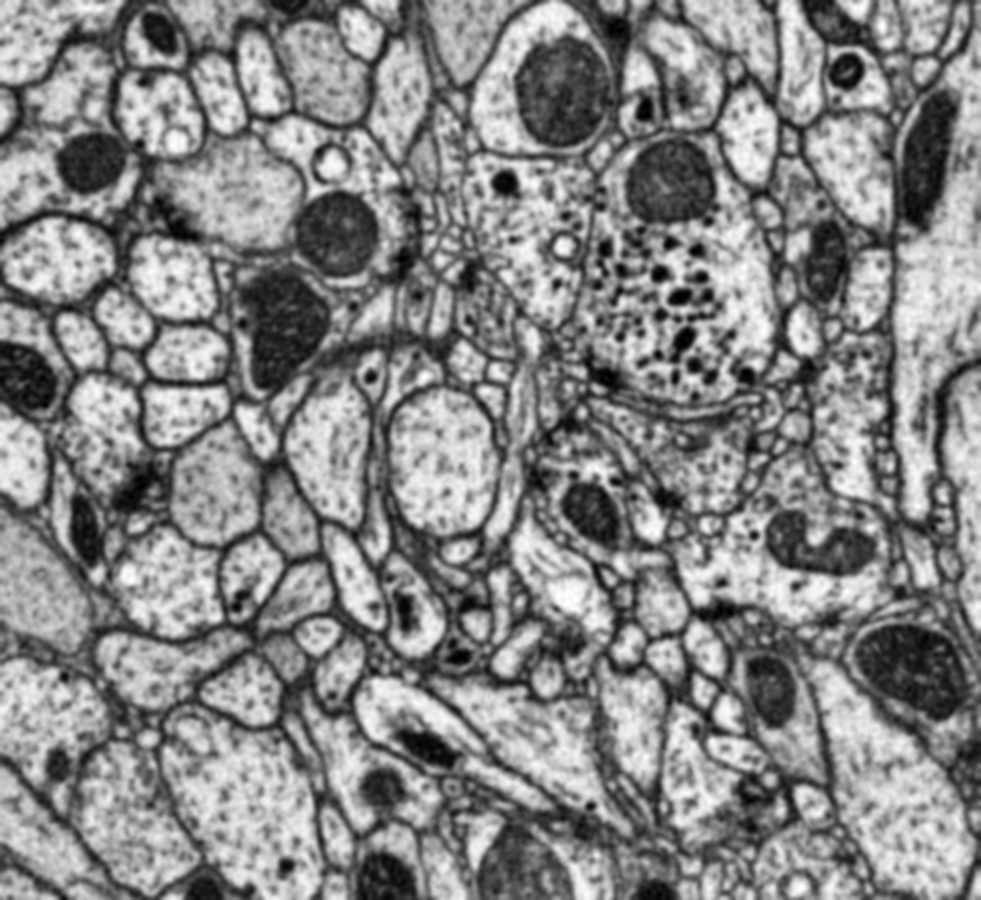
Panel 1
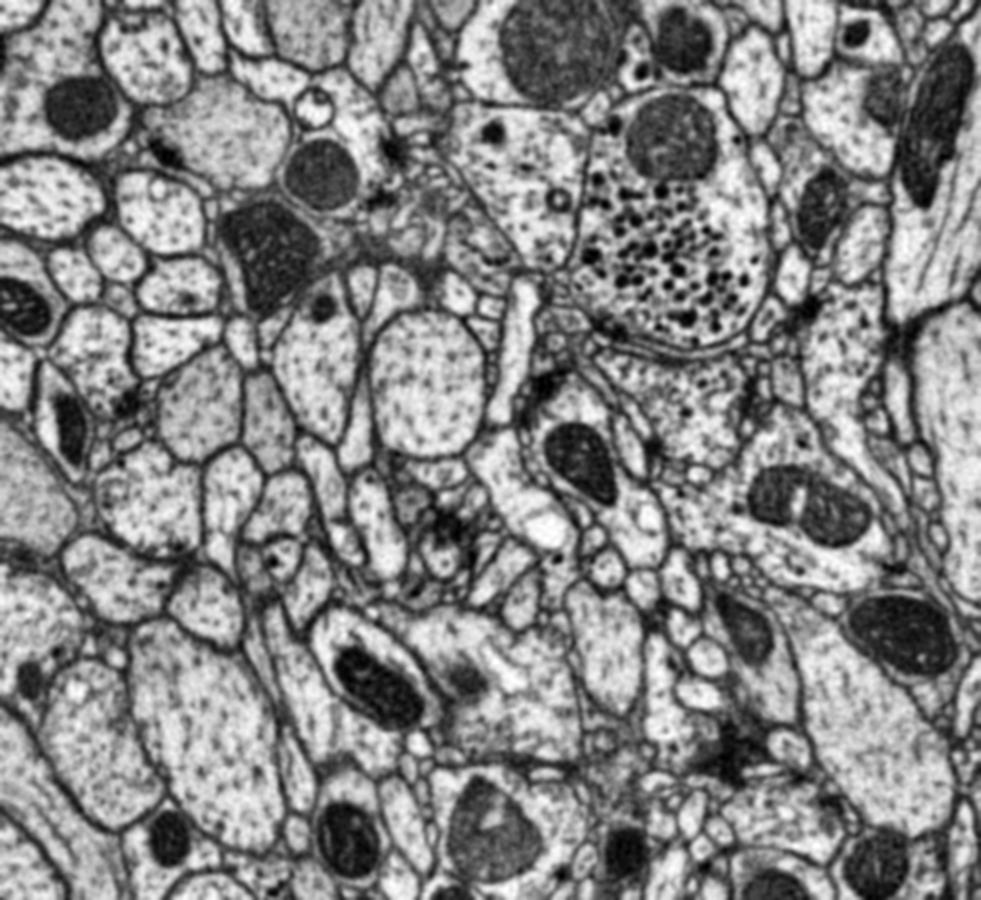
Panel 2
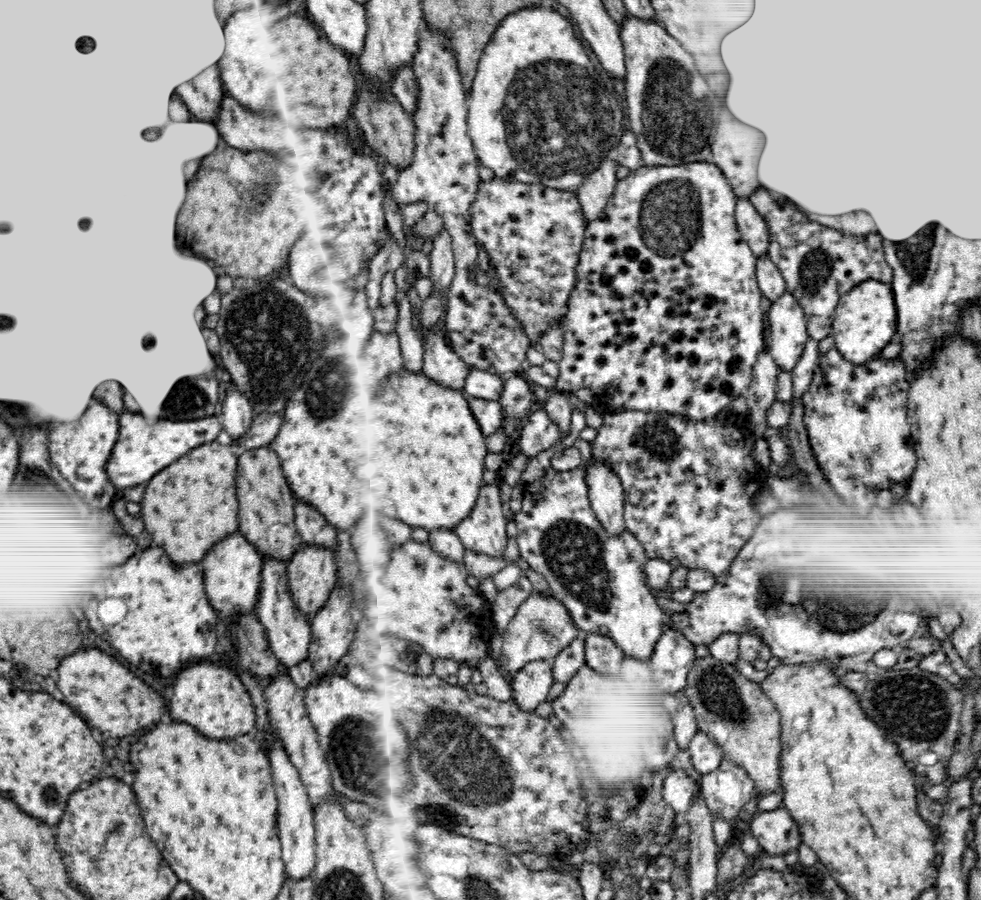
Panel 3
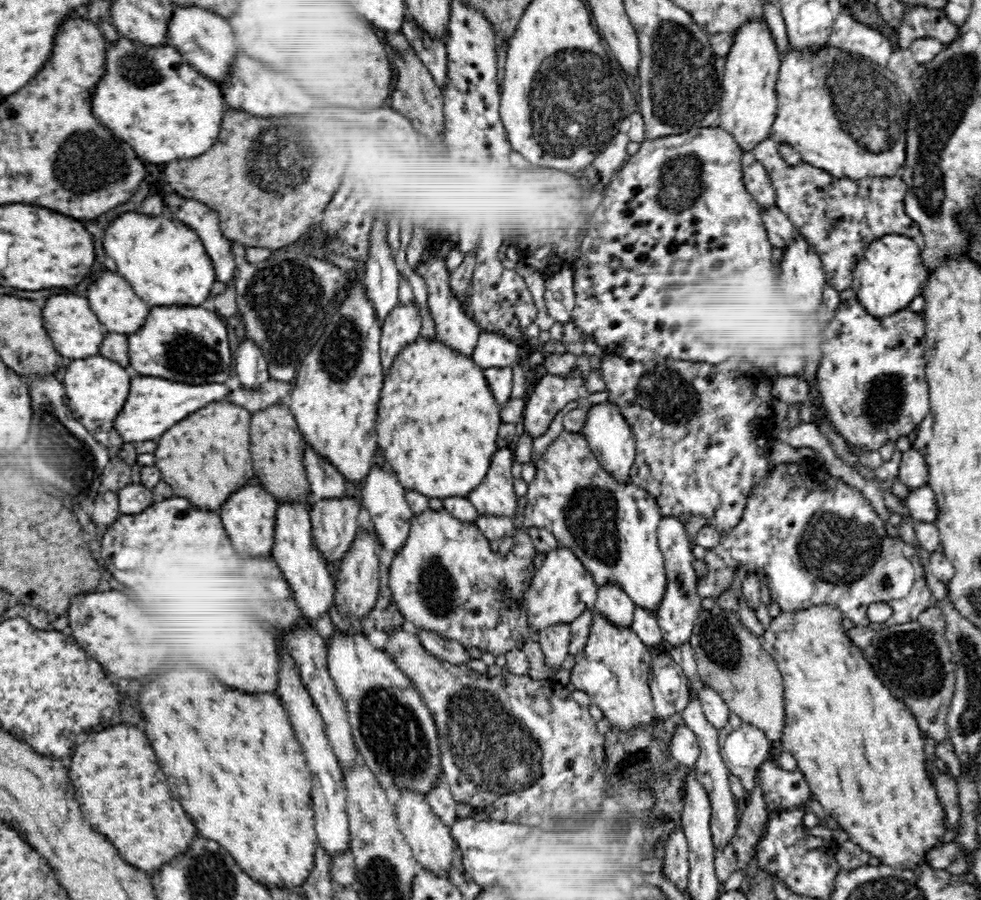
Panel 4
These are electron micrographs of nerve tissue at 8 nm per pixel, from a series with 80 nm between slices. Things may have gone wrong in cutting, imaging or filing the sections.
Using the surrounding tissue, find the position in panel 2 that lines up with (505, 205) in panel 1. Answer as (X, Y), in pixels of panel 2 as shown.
(493, 155)

